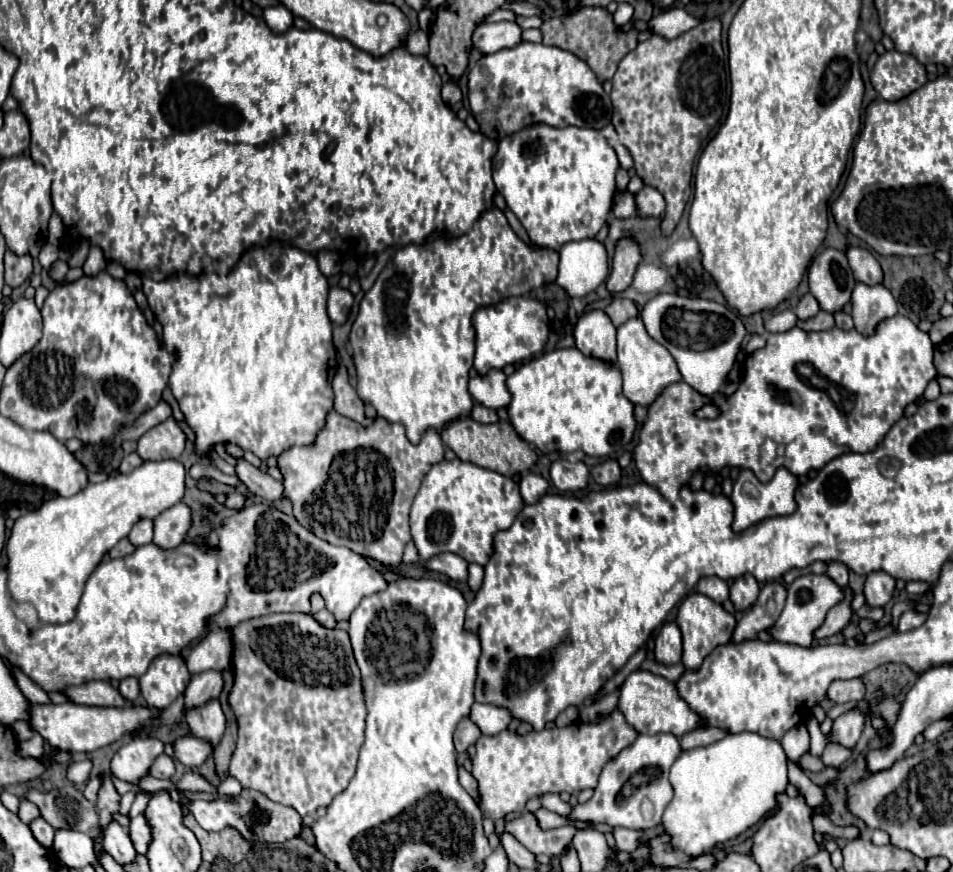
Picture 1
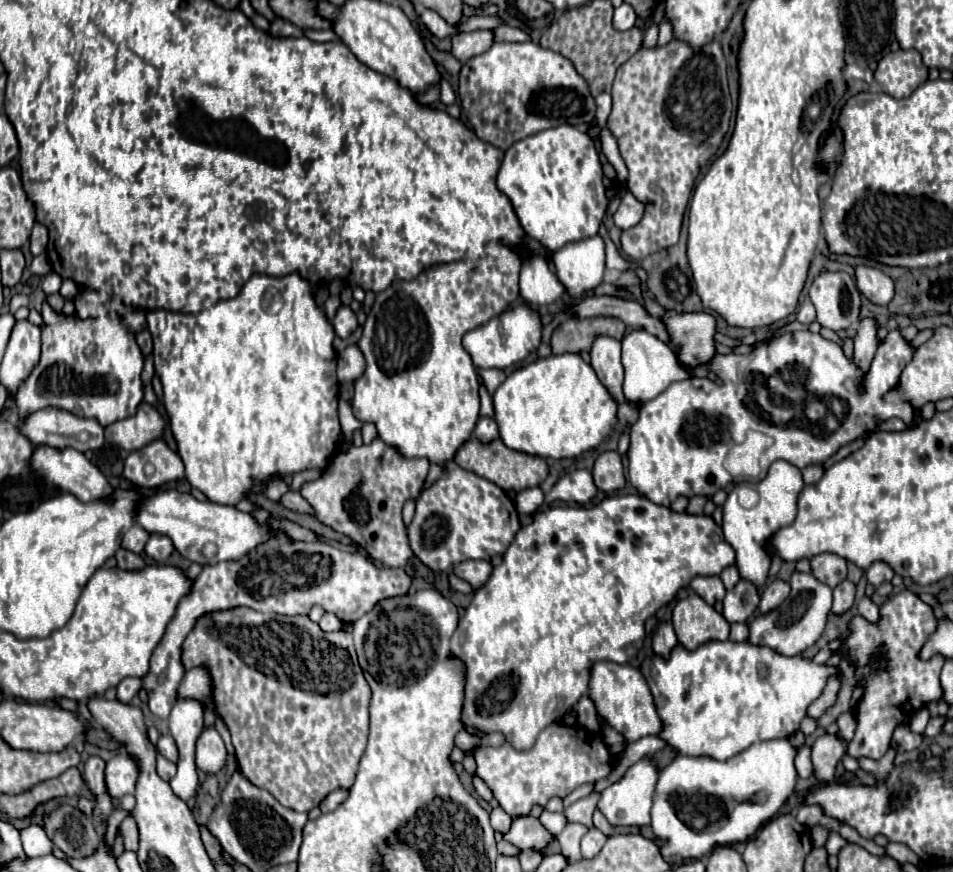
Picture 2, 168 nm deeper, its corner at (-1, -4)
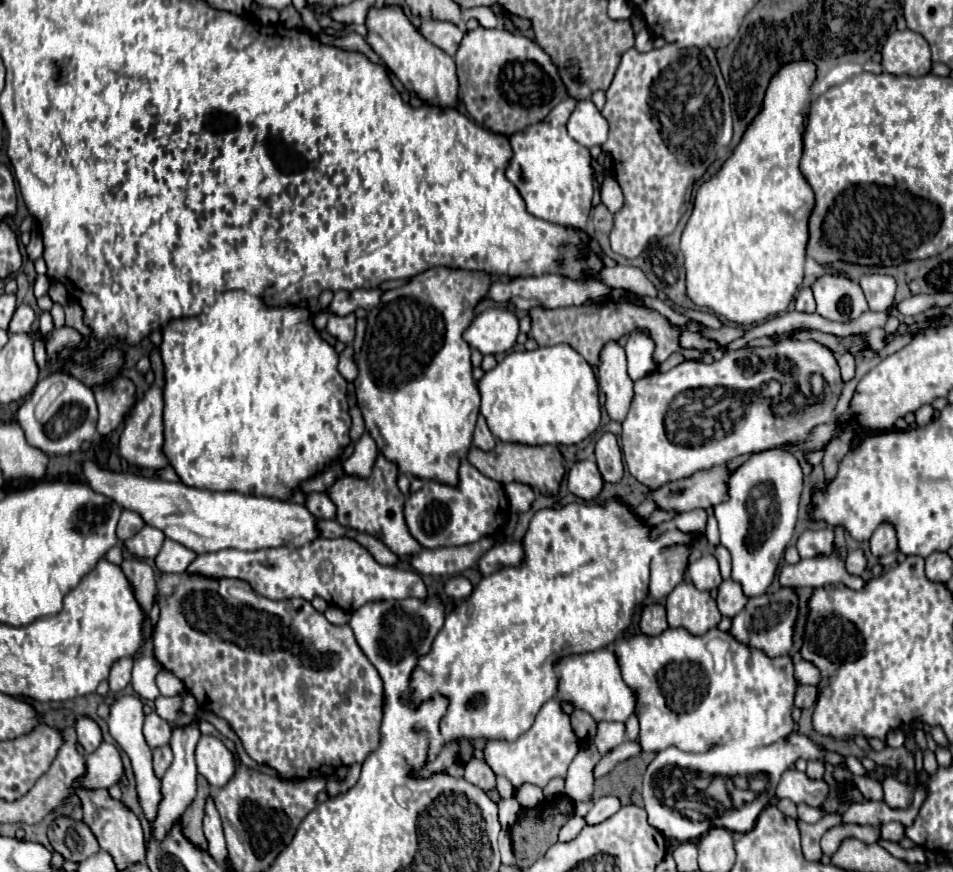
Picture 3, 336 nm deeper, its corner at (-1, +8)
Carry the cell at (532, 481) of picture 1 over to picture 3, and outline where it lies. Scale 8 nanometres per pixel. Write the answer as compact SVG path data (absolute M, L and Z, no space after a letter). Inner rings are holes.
M512 482L504 486L508 500L510 500L510 510L512 512L526 512L530 508L530 504L534 502L534 490L528 484L522 482Z

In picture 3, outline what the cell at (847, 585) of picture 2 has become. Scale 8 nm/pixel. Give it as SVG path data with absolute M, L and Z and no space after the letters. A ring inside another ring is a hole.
M860 550L848 552L848 558L846 558L846 570L848 570L848 574L858 576L858 572L864 572L864 568L866 568L864 554Z

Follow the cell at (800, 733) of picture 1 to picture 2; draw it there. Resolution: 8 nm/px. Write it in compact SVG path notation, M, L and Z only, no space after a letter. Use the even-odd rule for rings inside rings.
M802 746L802 748L798 750L796 770L798 770L798 776L800 776L800 778L812 776L812 762L810 762L810 748L808 748L808 746Z

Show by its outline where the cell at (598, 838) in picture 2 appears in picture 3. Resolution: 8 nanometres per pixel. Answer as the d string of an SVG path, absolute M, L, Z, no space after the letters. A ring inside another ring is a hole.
M604 796L594 802L592 810L584 816L584 820L586 820L586 824L596 826L596 824L608 820L610 816L614 816L618 810L620 810L620 800L616 796Z

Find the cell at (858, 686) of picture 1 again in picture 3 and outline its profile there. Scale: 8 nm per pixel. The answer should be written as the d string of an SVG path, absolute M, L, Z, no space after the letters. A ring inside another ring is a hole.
M800 686L796 690L796 706L798 708L812 708L816 704L816 698L818 698L818 690L816 686Z

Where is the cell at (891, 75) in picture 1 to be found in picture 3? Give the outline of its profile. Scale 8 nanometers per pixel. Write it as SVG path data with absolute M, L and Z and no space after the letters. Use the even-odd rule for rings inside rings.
M912 30L894 32L882 48L882 68L892 76L924 76L930 64L928 42Z

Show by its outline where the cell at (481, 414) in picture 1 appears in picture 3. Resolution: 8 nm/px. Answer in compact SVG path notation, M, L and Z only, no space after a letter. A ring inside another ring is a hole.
M480 414L478 416L478 424L476 424L476 430L474 430L474 446L476 448L482 448L482 450L492 450L496 444L496 438L492 436L488 424L486 424L486 418Z

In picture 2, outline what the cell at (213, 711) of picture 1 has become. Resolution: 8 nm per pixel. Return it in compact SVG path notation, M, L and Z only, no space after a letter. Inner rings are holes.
M206 728L196 744L196 766L204 774L216 774L226 766L226 748L214 728Z

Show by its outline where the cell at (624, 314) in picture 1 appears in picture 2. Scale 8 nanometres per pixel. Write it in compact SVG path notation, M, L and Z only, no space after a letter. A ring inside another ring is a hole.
M586 318L586 320L566 320L552 332L552 354L564 354L564 352L590 352L592 340L596 336L612 336L616 340L622 340L626 334L626 326L618 318Z

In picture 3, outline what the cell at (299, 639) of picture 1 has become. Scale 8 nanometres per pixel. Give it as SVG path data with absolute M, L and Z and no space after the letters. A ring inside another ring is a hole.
M184 572L182 574L164 574L158 582L158 592L160 592L160 600L164 600L164 604L160 604L160 620L158 620L156 632L154 632L156 660L184 682L186 690L190 694L194 694L194 698L198 700L198 706L202 710L214 712L216 716L224 718L232 726L232 730L242 740L244 750L256 764L260 764L260 766L266 764L266 766L274 768L278 772L280 780L320 778L320 776L328 776L328 774L336 772L342 766L362 762L368 756L368 752L372 752L378 746L378 740L380 740L378 728L380 728L380 716L382 716L382 680L380 680L376 668L368 662L368 658L356 644L354 632L348 624L344 624L344 626L330 624L324 618L324 614L318 612L308 600L262 598L260 594L252 592L252 588L248 584L244 584L244 580L200 580L200 576L196 576L196 580L184 580Z

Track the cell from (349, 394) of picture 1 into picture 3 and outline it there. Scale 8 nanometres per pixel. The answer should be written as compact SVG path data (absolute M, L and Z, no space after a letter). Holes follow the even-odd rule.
M352 406L350 408L350 418L352 418L352 428L350 428L350 438L352 440L358 440L362 434L364 434L364 420L362 420L362 414L358 410L358 406Z

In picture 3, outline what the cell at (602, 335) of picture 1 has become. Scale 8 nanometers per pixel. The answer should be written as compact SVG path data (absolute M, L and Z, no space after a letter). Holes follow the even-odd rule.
M614 340L606 342L600 352L598 382L600 390L606 394L606 410L610 418L616 422L624 422L634 390L632 390L632 380L626 374L624 348Z

